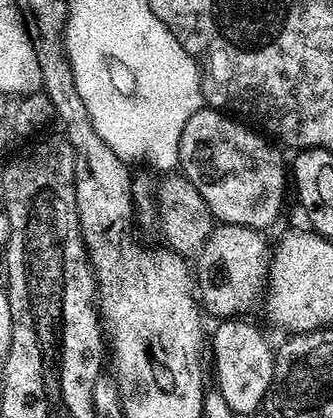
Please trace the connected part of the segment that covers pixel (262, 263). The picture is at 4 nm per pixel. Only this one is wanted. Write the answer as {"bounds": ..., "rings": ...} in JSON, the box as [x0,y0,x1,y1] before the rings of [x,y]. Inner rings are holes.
{"bounds":[197,223,273,320],"rings":[[[219,223],[212,226],[211,235],[197,256],[197,291],[202,306],[211,315],[219,315],[220,320],[243,317],[264,298],[269,283],[269,268],[273,251],[267,247],[267,239],[262,230],[242,227],[232,223]],[[203,294],[203,299],[202,295]],[[207,306],[207,307],[206,307]]]}

